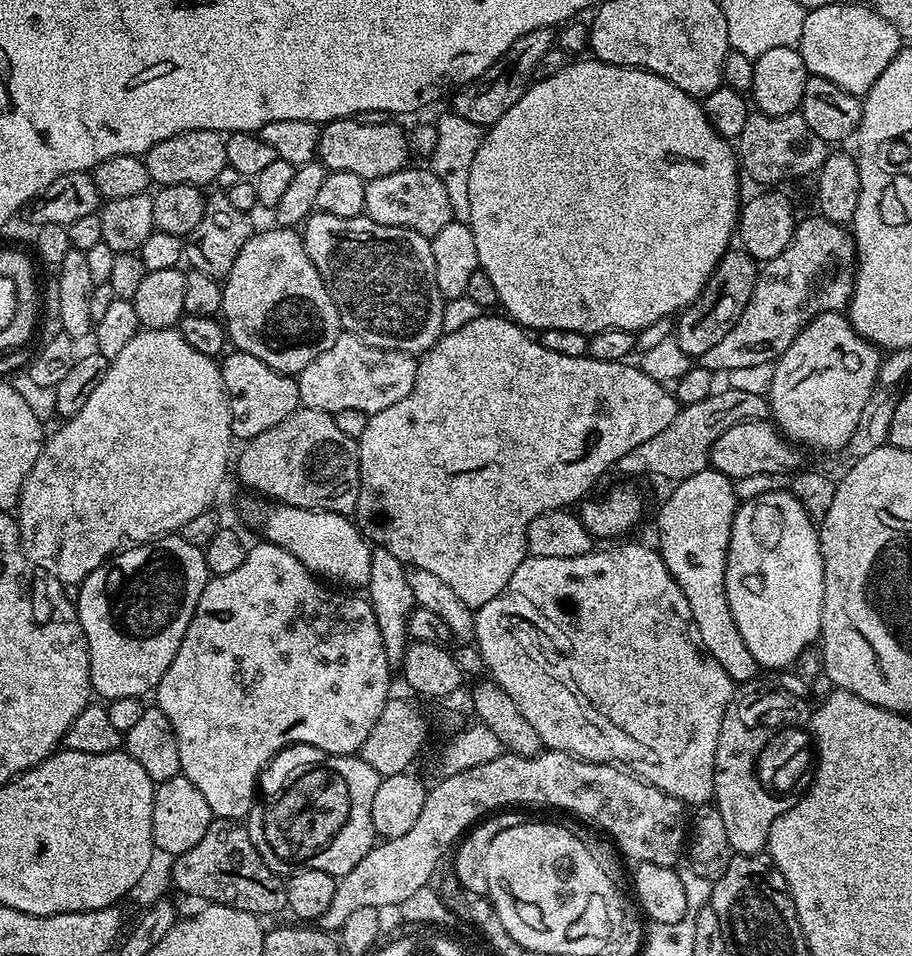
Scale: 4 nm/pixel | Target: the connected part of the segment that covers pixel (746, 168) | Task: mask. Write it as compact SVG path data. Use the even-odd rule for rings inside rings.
M759 110L753 111L746 118L746 127L738 138L739 167L747 179L749 176L757 180L760 186L780 186L783 180L796 180L799 176L815 177L829 151L829 141L818 138L799 111L789 116L767 116Z

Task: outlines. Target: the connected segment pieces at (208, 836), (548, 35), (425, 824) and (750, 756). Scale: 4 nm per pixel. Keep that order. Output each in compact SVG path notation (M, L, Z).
M213 819L206 834L202 834L198 846L190 846L190 850L175 857L171 863L173 886L188 896L197 896L200 900L208 900L204 902L209 905L237 908L256 918L272 916L275 912L280 911L283 913L287 909L288 885L285 877L281 873L270 870L270 866L266 866L262 854L258 854L254 842L250 842L250 834L243 823L235 820Z
M539 28L530 30L530 34L522 34L522 38L514 41L510 50L502 54L498 63L491 64L477 80L471 80L455 93L457 96L452 100L451 111L462 118L470 118L470 122L481 126L491 126L498 122L498 118L502 118L502 114L506 114L506 110L510 110L510 106L514 106L514 102L518 102L518 98L526 94L529 84L533 83L536 63L542 54L554 47L552 34L552 28Z
M542 750L537 756L514 756L505 754L494 758L494 762L486 762L482 766L474 766L474 770L462 770L462 774L454 774L437 779L437 784L427 789L428 797L422 806L422 814L418 814L418 822L414 822L414 826L410 826L410 830L406 830L406 834L402 834L398 838L390 838L389 840L381 839L373 844L370 851L366 854L366 858L362 858L362 862L358 862L358 866L354 866L354 870L350 870L350 874L339 877L334 890L334 899L330 901L330 906L326 909L326 914L322 914L318 924L323 931L329 934L339 933L342 926L346 926L346 921L350 918L350 914L354 914L357 910L366 910L367 908L385 909L395 904L406 902L406 898L410 898L410 894L414 894L414 890L422 890L429 887L432 875L436 872L436 867L440 864L440 859L444 856L444 851L451 849L467 833L468 829L473 827L477 822L484 819L489 814L495 814L501 810L507 809L509 806L520 806L516 804L545 804L548 808L561 808L564 812L573 812L580 820L585 820L588 824L593 824L596 828L601 828L606 835L612 836L612 840L632 859L632 862L642 864L657 864L658 866L673 867L677 862L676 859L686 848L686 820L684 824L684 812L686 805L681 800L668 796L662 790L658 790L653 784L647 784L645 780L641 780L639 776L632 775L631 772L614 764L595 764L589 760L578 760L576 757L566 754L565 752L554 752L551 750Z
M763 678L745 680L732 693L732 701L726 706L726 714L722 718L722 730L718 730L718 750L714 750L712 795L718 813L722 814L723 825L726 826L729 846L733 853L742 856L763 853L768 846L770 826L774 826L776 819L790 807L787 799L765 788L756 773L756 763L760 757L760 751L764 749L770 737L775 736L781 728L790 728L809 719L810 704L808 708L808 702L803 696L790 694L779 683L767 684Z

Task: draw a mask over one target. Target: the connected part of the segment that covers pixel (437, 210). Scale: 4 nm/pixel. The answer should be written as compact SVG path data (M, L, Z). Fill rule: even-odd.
M406 166L394 174L367 181L364 215L374 222L382 222L382 226L398 226L431 238L442 230L442 226L453 223L450 198L446 186L442 186L442 178L438 178L431 167L412 167Z

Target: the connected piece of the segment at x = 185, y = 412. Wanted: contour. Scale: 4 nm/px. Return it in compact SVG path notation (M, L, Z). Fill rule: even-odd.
M146 328L115 356L108 365L106 378L98 382L94 394L82 410L78 410L76 416L69 416L56 433L51 433L50 438L45 439L44 449L40 451L38 462L30 470L26 482L20 491L20 503L18 505L18 523L20 525L20 546L22 556L36 568L49 572L56 580L64 584L79 586L89 574L102 563L105 563L113 554L134 544L146 544L157 536L167 536L179 533L190 518L198 518L198 514L209 511L213 507L212 499L220 492L220 483L224 475L230 472L230 457L233 455L232 444L232 416L228 413L228 396L224 393L224 383L220 373L220 364L206 354L198 354L186 338L176 328Z

